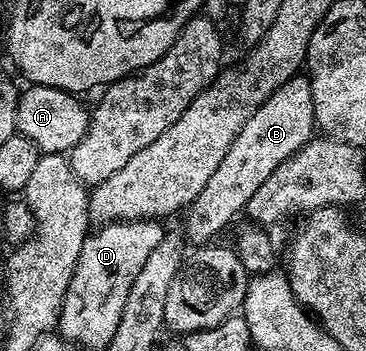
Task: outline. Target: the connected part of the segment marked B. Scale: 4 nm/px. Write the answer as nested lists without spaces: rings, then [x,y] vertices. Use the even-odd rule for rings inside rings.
[[[299,73],[293,75],[288,81],[284,81],[284,85],[280,85],[280,89],[276,89],[276,93],[272,93],[272,97],[268,97],[268,101],[264,101],[264,105],[260,105],[252,113],[252,117],[245,122],[244,127],[236,134],[235,140],[229,146],[228,153],[224,154],[224,159],[221,161],[219,168],[209,178],[208,183],[204,185],[203,191],[195,197],[193,203],[185,208],[185,238],[189,242],[191,239],[194,245],[206,245],[217,240],[214,238],[237,215],[241,216],[245,212],[252,193],[256,193],[256,189],[260,189],[260,185],[264,185],[264,181],[268,181],[268,176],[280,165],[284,165],[284,161],[288,161],[288,157],[296,154],[311,139],[315,131],[314,102],[312,101],[310,81],[305,74]]]

